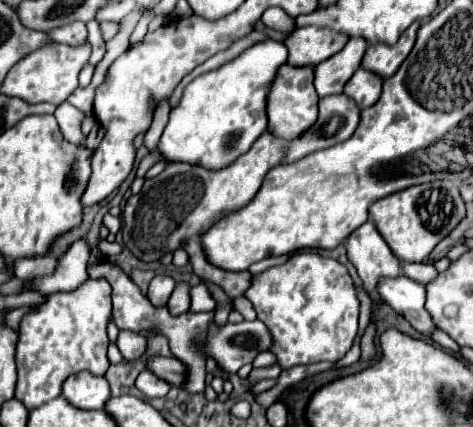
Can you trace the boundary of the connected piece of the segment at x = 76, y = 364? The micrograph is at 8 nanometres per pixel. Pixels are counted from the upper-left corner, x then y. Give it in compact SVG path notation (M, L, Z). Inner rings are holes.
M88 279L76 291L70 293L54 293L48 295L48 301L40 305L34 313L26 315L20 323L20 339L16 345L16 365L18 365L18 389L16 399L20 399L26 409L34 409L44 401L50 401L60 395L60 383L66 377L78 371L90 371L96 375L104 375L108 369L108 335L106 325L112 315L112 299L110 299L110 285L106 279Z

